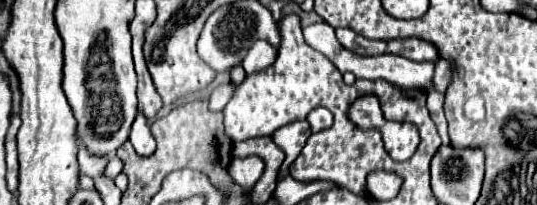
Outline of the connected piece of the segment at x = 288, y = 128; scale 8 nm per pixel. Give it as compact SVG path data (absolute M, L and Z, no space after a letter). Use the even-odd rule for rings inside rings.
M290 122L290 124L278 128L272 134L272 140L278 142L280 148L282 148L282 152L286 154L284 164L282 164L279 170L280 176L289 174L290 164L300 154L300 150L306 144L308 136L310 136L310 124L308 122Z

